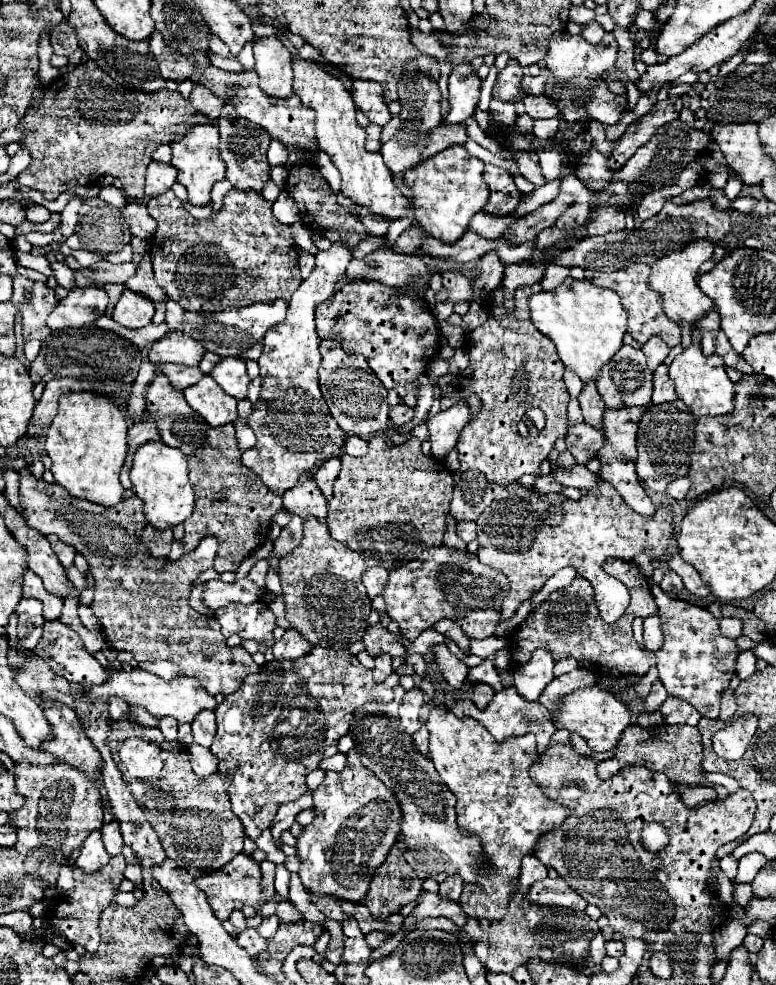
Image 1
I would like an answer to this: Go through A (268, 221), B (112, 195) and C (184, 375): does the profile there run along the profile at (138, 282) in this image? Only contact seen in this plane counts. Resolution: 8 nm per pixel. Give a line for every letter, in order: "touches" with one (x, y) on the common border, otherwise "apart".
A: touches (155, 277)
B: apart
C: apart

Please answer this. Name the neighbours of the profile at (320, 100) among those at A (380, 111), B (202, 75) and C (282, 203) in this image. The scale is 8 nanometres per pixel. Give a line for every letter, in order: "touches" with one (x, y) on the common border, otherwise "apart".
A: touches (353, 99)
B: touches (314, 117)
C: apart

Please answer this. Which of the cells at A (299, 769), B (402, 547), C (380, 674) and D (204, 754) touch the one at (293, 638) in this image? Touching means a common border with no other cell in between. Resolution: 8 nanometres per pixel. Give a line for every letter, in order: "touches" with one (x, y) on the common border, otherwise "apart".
A: touches (295, 658)
B: apart
C: apart
D: apart

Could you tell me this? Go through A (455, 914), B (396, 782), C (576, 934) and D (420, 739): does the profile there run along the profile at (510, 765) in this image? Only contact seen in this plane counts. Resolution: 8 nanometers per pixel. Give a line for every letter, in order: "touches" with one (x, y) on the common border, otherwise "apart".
A: touches (461, 908)
B: touches (457, 818)
C: touches (517, 887)
D: touches (428, 735)

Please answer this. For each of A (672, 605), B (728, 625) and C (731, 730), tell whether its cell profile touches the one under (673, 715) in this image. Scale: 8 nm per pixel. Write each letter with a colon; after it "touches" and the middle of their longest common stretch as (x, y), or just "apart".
A: touches (686, 702)
B: apart
C: apart

